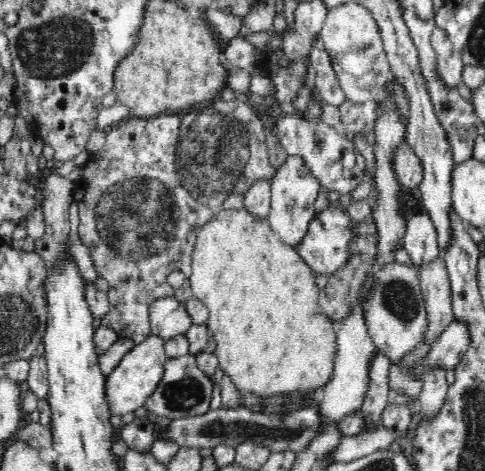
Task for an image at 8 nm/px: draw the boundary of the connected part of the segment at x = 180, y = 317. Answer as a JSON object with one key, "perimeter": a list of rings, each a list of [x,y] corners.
{"perimeter":[[[173,296],[158,298],[149,309],[151,334],[164,340],[185,335],[191,327],[191,316],[184,303]]]}

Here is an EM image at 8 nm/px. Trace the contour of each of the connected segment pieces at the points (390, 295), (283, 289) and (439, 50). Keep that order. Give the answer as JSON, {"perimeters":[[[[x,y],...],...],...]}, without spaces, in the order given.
{"perimeters":[[[[393,260],[391,265],[380,269],[376,290],[372,291],[366,304],[366,317],[368,334],[379,352],[385,354],[392,363],[410,356],[424,340],[428,340],[426,334],[430,328],[430,316],[424,304],[416,267]]],[[[246,208],[220,210],[197,231],[189,281],[193,297],[208,307],[206,325],[216,341],[214,353],[219,367],[240,391],[262,396],[292,391],[320,393],[333,373],[337,332],[319,305],[316,273],[303,261],[296,246],[280,239],[267,218],[256,217]]],[[[437,27],[431,34],[431,44],[437,59],[437,70],[434,77],[449,89],[457,89],[463,82],[465,66],[460,52],[456,51],[448,39],[448,34]]]]}

